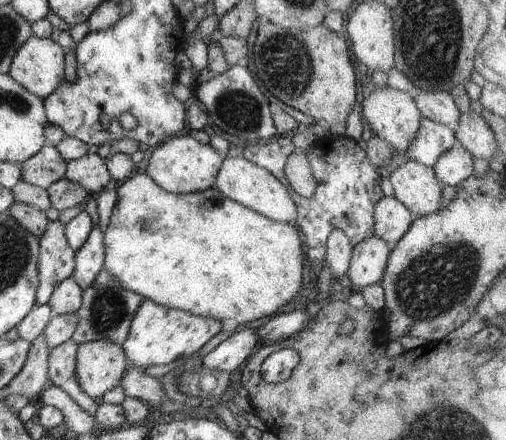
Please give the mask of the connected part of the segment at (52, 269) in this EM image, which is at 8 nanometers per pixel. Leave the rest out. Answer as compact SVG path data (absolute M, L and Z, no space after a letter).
M48 221L45 232L38 237L40 251L37 261L39 288L37 305L48 304L58 284L72 276L75 268L75 250L69 246L65 236L65 225L59 221Z

